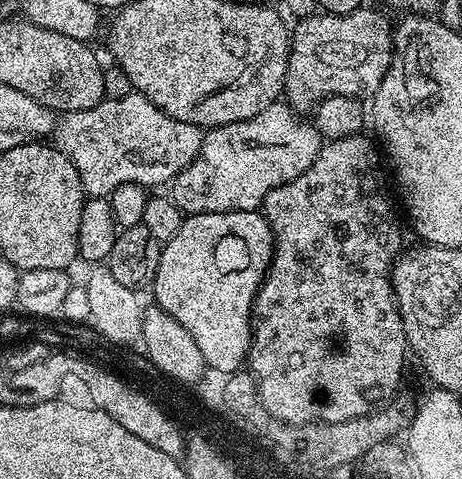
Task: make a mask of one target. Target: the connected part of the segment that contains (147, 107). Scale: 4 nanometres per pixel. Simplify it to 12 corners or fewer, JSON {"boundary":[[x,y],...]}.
{"boundary":[[134,91],[66,113],[55,147],[89,197],[168,186],[203,133]]}

